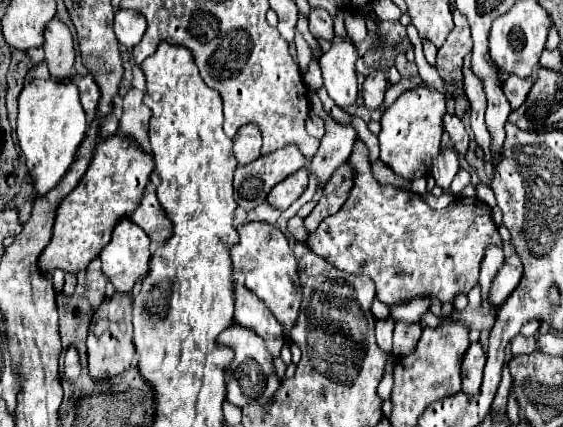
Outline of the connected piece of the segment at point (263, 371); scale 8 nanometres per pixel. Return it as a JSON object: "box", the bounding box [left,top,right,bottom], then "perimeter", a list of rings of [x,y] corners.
{"box":[219,325,279,407],"perimeter":[[[231,325],[225,329],[219,339],[219,343],[225,343],[235,351],[235,359],[231,363],[231,373],[227,377],[227,401],[245,407],[245,405],[269,405],[273,401],[273,395],[279,387],[279,377],[273,367],[273,357],[269,355],[265,343],[261,337],[257,337],[253,331],[241,327],[241,325]]]}

